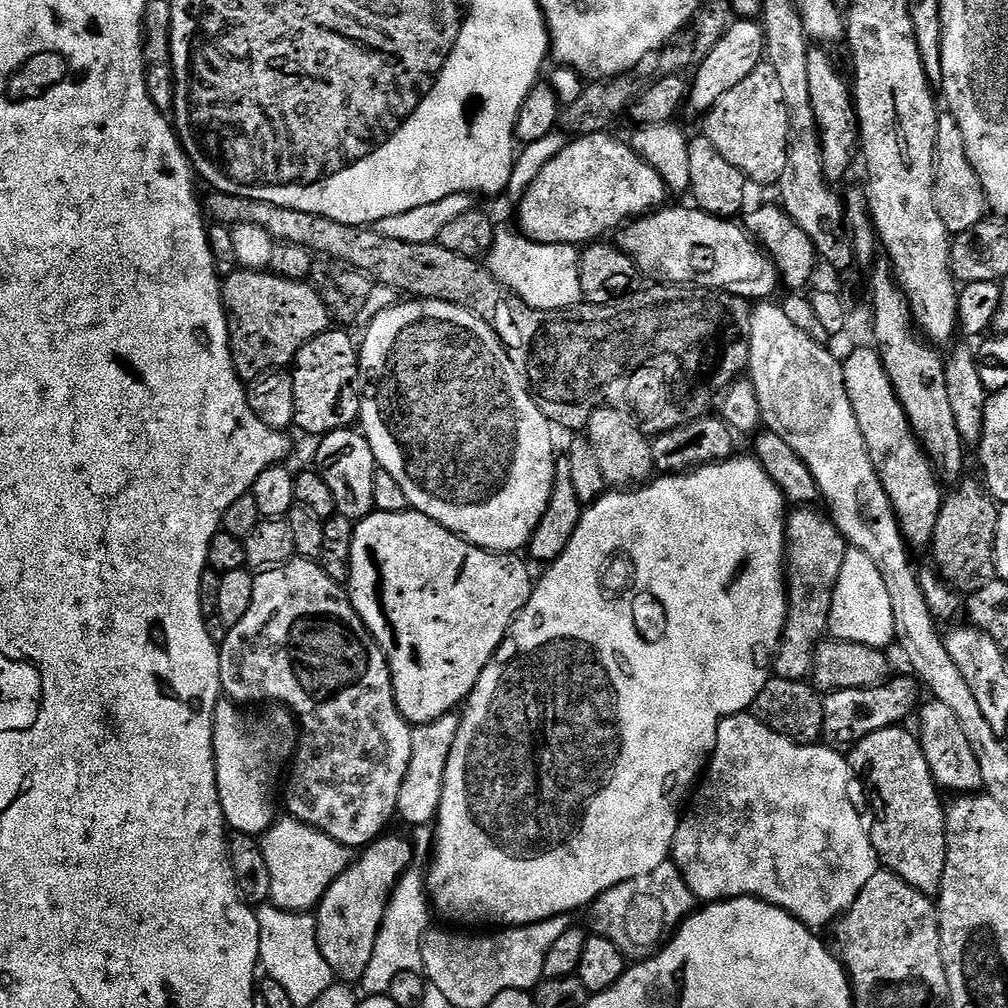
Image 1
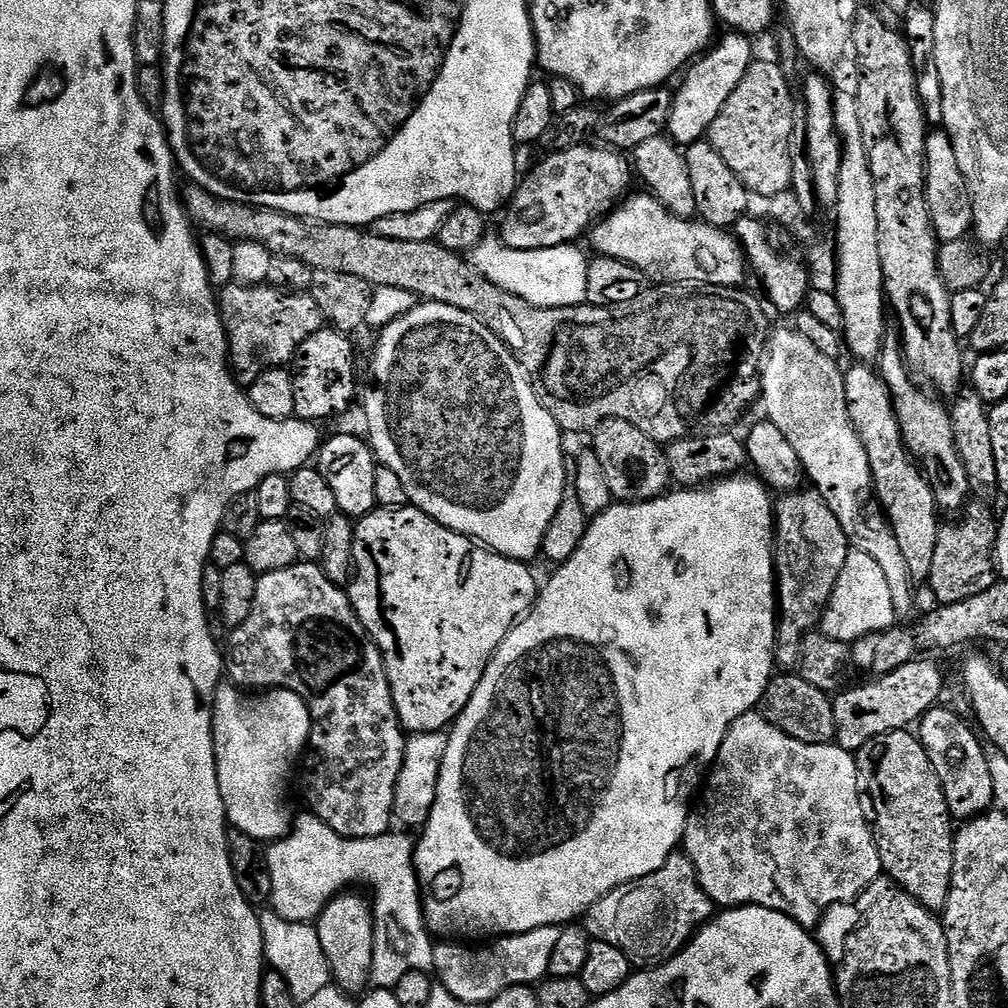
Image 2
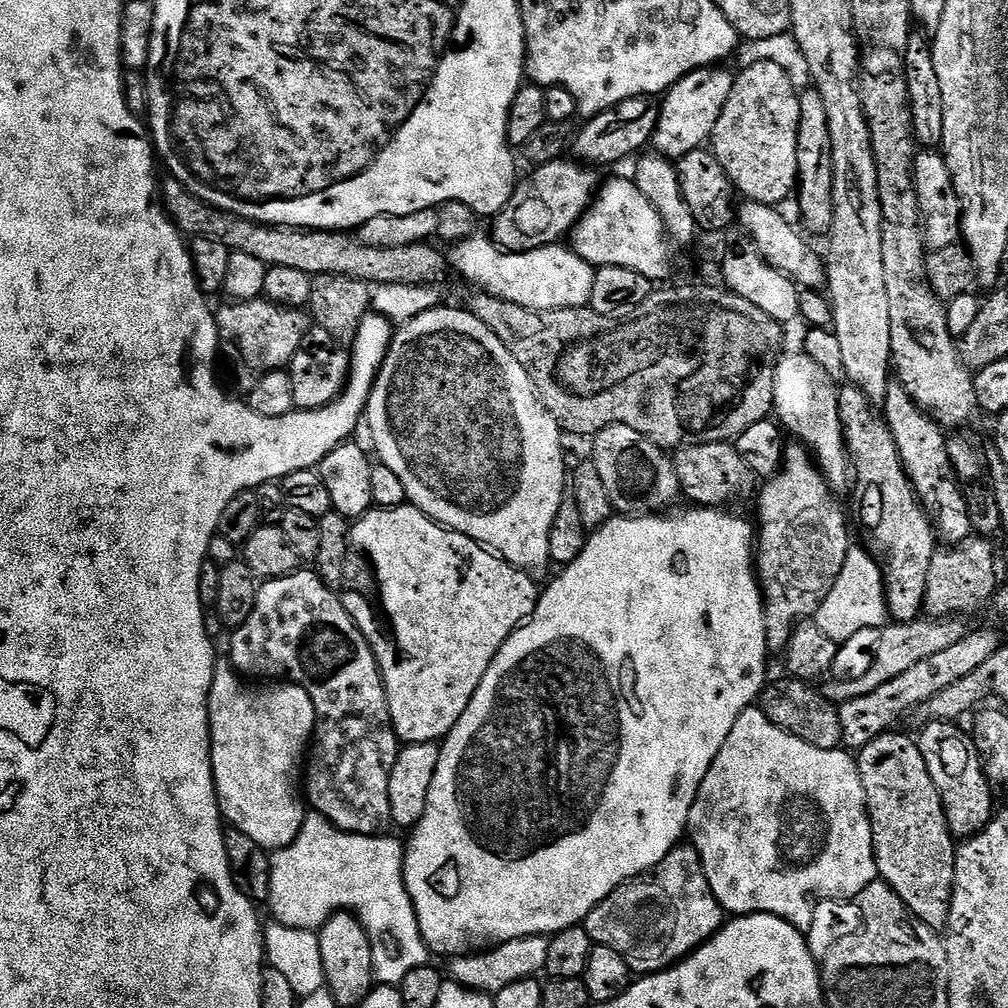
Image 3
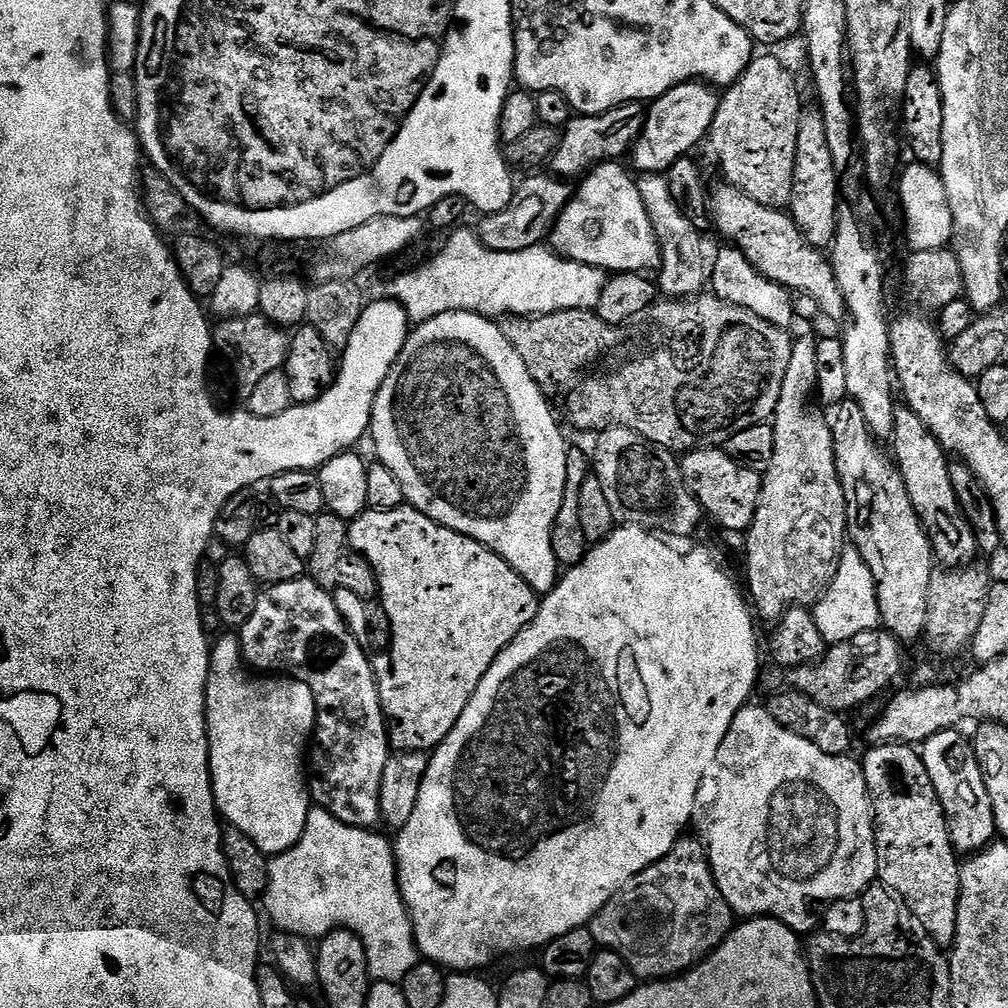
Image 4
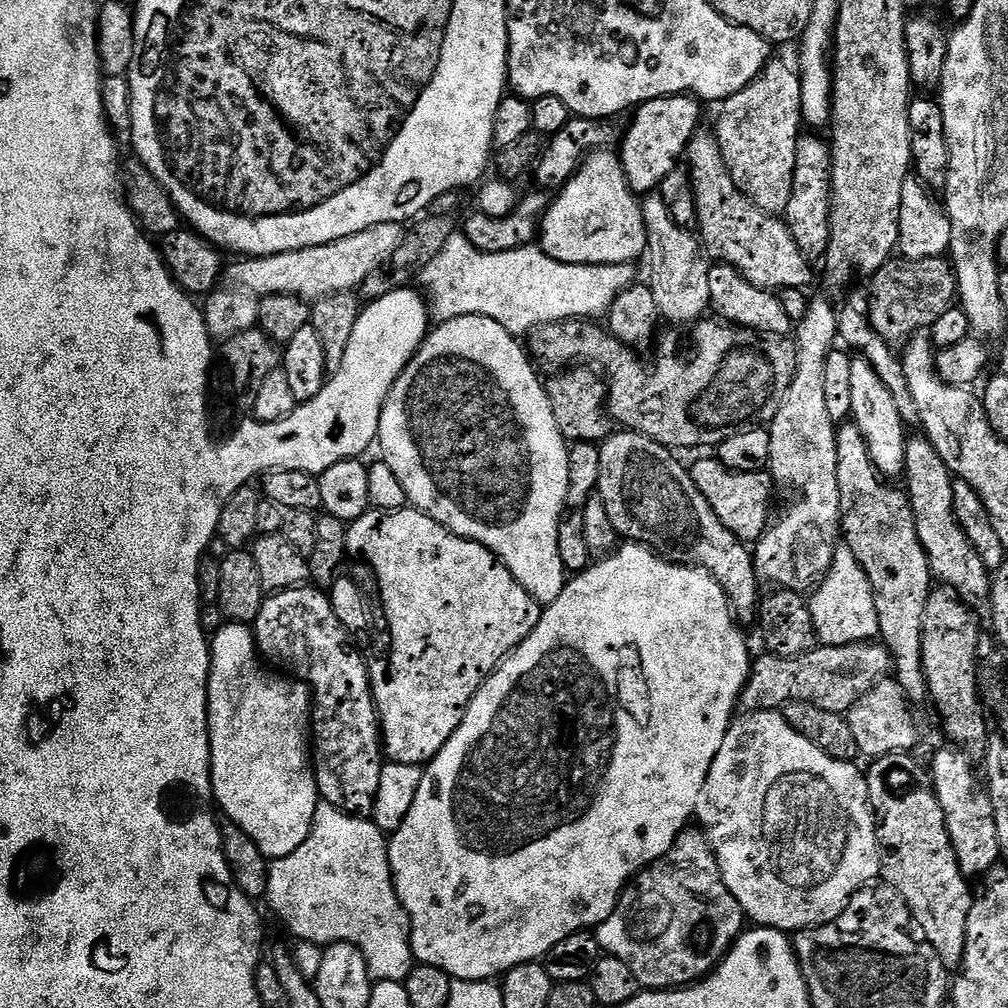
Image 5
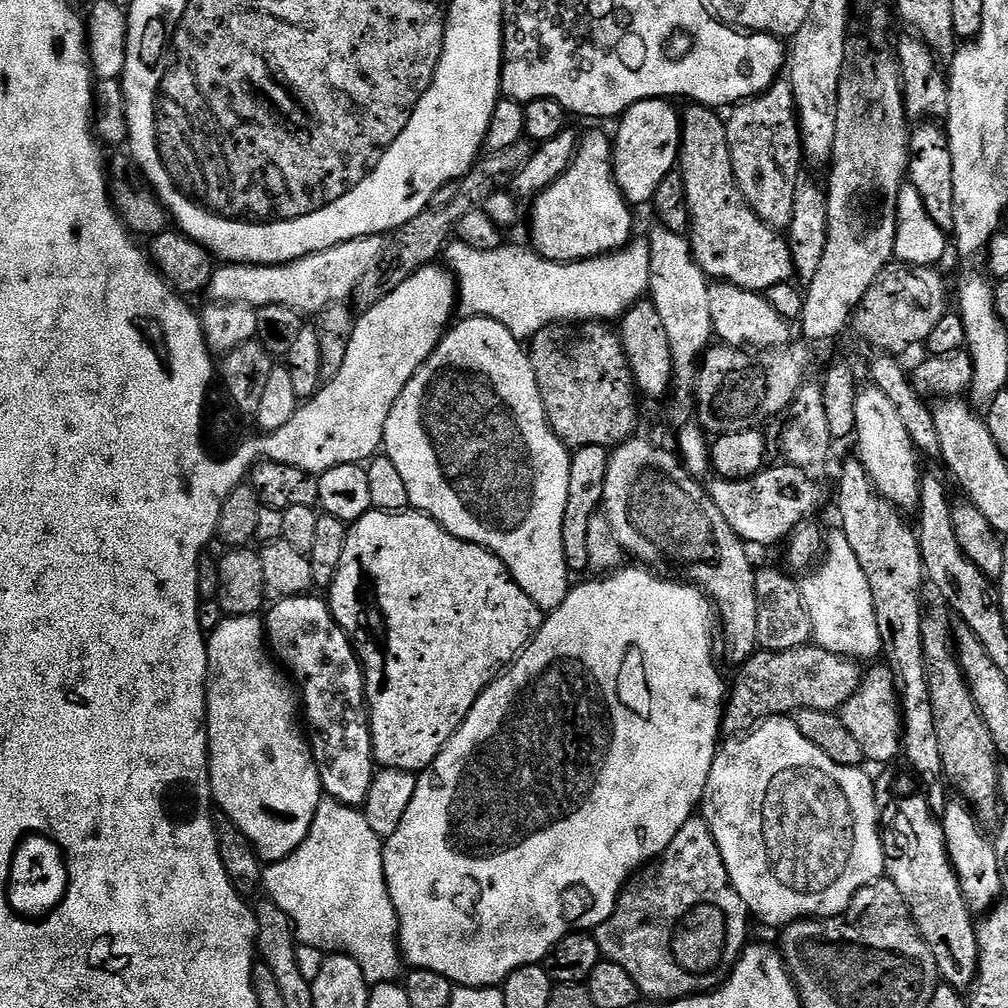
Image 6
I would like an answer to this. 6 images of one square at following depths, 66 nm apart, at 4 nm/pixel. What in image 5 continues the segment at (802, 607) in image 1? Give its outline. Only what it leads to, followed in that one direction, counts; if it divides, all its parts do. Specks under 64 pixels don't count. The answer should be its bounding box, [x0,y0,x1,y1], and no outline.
[754,298,842,594]

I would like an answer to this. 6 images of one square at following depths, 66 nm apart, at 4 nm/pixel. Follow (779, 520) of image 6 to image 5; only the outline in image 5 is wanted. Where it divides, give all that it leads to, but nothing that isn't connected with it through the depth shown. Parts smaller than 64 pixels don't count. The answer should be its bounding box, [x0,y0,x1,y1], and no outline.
[690,458,774,542]

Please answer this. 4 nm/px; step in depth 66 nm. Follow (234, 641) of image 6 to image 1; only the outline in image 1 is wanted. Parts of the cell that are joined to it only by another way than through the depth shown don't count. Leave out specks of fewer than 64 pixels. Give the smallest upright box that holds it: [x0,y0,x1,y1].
[212,698,298,837]

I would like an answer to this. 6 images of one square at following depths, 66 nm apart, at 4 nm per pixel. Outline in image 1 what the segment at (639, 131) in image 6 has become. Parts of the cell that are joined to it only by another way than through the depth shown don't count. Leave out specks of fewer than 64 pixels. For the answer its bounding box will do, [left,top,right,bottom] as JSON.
[690,18,766,114]

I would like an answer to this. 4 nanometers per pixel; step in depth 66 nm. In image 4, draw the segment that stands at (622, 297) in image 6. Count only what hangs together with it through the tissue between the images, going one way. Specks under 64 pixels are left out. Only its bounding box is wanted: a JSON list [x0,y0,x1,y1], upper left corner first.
[387,226,606,324]

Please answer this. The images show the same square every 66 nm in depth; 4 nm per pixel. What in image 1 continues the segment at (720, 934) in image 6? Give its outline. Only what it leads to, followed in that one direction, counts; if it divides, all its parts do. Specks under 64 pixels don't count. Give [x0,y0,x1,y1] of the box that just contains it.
[587,862,697,962]

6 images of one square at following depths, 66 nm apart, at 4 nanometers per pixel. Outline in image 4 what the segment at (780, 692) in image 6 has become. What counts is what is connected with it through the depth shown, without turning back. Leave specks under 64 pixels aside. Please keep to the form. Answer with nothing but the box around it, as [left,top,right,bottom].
[787,630,905,714]

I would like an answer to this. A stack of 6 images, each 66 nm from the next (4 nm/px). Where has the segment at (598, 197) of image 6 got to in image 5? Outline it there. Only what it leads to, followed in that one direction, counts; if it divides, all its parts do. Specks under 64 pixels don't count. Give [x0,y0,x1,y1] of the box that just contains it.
[538,148,648,264]

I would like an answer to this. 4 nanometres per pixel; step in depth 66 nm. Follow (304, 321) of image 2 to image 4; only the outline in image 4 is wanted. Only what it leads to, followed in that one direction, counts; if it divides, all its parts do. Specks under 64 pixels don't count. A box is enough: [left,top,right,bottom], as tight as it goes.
[212,314,289,398]

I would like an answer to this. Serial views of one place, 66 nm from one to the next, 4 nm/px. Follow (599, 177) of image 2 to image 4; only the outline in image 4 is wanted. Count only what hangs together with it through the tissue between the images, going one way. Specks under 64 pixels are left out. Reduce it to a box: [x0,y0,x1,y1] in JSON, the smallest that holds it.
[474,174,574,252]

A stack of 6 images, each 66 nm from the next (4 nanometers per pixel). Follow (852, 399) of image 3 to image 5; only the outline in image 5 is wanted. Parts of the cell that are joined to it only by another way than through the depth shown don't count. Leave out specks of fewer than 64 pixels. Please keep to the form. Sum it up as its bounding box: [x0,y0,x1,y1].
[837,422,934,705]

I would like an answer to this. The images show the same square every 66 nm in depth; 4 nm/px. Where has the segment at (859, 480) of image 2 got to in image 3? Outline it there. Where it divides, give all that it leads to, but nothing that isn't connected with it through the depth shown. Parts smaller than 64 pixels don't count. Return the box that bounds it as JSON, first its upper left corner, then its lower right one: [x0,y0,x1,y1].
[774,354,850,490]

